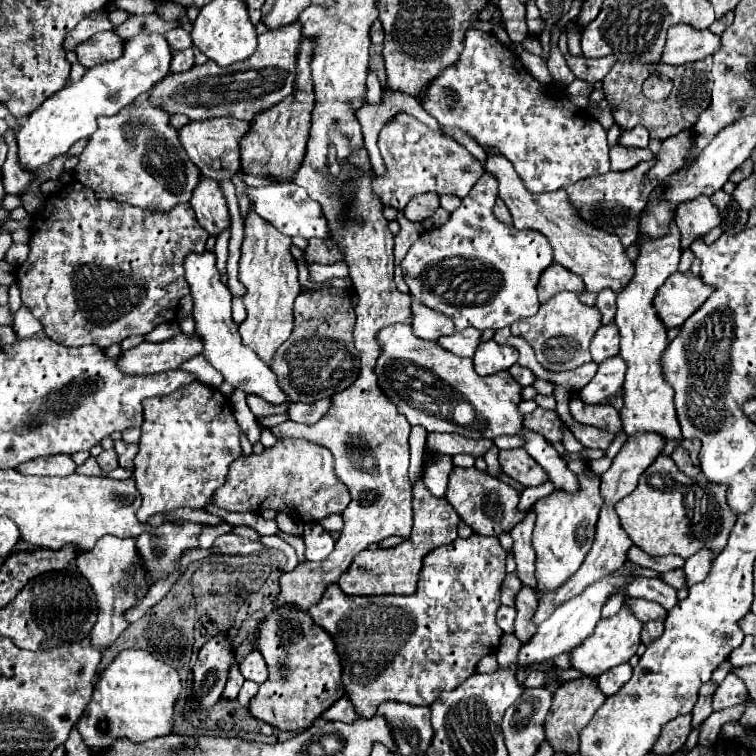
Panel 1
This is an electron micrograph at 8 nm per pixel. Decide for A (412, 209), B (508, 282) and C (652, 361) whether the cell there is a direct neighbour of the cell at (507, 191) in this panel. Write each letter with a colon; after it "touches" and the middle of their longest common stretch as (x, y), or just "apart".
A: apart
B: touches (539, 233)
C: touches (628, 279)

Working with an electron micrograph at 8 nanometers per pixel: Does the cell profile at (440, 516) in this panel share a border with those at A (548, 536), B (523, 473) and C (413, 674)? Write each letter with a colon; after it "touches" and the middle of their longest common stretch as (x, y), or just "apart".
A: apart
B: apart
C: touches (397, 594)

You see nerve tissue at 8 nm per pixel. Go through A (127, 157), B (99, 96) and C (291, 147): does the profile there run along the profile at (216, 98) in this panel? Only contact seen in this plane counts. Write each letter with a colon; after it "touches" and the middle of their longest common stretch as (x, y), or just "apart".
A: touches (159, 107)
B: touches (157, 82)
C: touches (293, 83)

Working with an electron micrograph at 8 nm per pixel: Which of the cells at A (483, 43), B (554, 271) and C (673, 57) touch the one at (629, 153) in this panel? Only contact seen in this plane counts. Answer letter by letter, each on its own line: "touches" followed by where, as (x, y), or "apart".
A: touches (608, 158)
B: apart
C: apart

